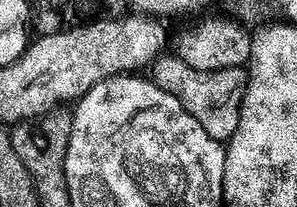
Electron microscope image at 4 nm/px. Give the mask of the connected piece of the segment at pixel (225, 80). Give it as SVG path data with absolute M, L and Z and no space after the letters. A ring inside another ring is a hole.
M178 56L172 58L161 57L155 63L154 75L155 81L160 89L166 93L172 94L179 102L186 100L186 112L193 115L208 130L208 133L220 140L231 139L232 133L238 128L240 123L239 109L235 108L236 99L239 97L242 81L244 78L243 71L239 70L219 70L211 74L196 70L186 72L186 63ZM236 97L235 100L233 100Z

